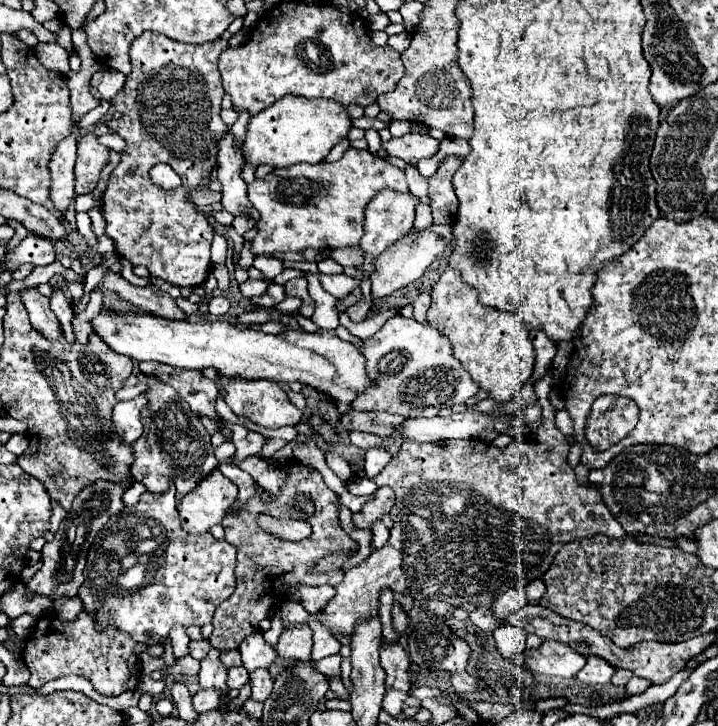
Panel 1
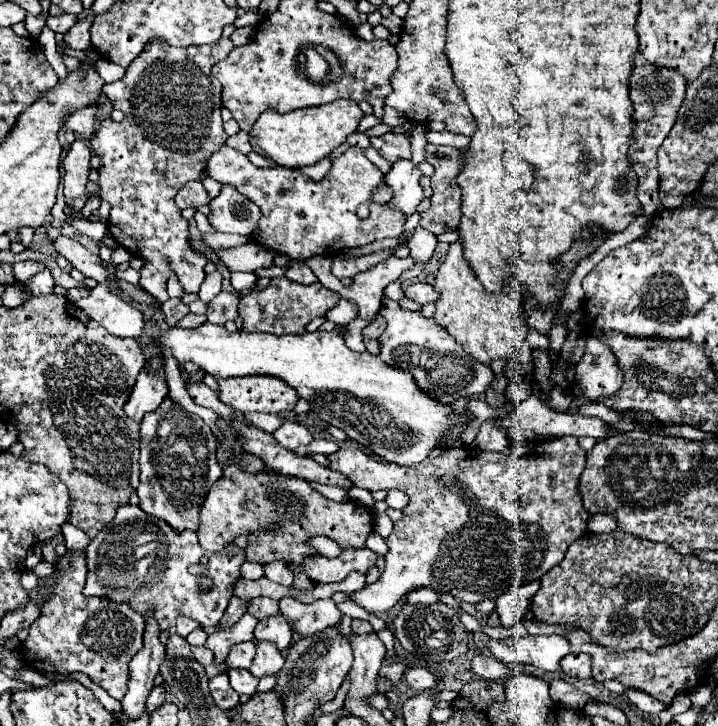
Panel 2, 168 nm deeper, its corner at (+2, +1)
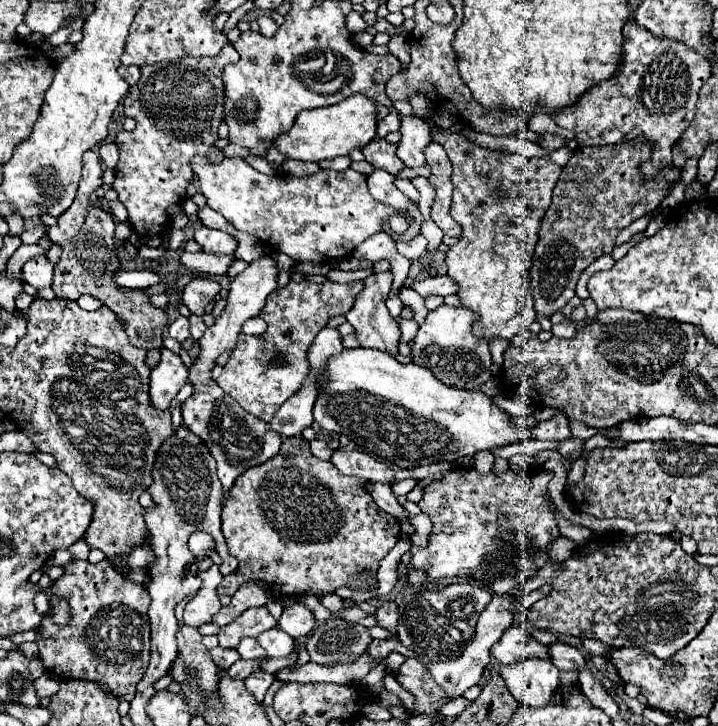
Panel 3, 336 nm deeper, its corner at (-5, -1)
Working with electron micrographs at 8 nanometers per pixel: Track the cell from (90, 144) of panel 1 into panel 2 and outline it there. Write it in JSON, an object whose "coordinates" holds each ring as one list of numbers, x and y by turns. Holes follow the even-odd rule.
{"coordinates":[[76,139,70,149,68,155,64,159,64,197,66,201,74,207,74,209,82,209,88,195,86,195,86,181,88,181,88,173,90,173,90,157,92,157,92,149,88,147,86,141]]}

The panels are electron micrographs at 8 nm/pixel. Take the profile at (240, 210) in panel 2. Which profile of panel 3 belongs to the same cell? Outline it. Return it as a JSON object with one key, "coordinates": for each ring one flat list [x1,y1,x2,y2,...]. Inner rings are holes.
{"coordinates":[[199,227,193,235,193,239,199,243,203,253,219,253,219,255,231,255,235,253,237,241,217,229,209,229,209,227]]}

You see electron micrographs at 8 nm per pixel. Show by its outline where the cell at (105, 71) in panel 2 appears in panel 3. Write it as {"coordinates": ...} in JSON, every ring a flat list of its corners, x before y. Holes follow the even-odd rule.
{"coordinates":[[121,65,121,67,119,67,119,75,127,81,129,87,133,87,133,85,139,81,139,77,141,77,141,69,135,67,135,65,131,65,131,67]]}

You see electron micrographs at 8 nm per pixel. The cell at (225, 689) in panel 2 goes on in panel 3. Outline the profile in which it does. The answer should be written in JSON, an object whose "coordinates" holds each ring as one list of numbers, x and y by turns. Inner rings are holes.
{"coordinates":[[241,659,241,661,237,661,235,667,231,667,231,671,227,671,227,673,233,675,235,679,245,679,247,675,251,675,253,671,257,671,257,669,261,667,261,661,263,661,263,659,251,659,251,661]]}

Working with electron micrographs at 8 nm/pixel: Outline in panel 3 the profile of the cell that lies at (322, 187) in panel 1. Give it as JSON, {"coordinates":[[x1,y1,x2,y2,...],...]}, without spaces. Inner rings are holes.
{"coordinates":[[201,155,191,159,191,169,211,209,219,211,235,229,257,237,295,261,339,261,381,231,381,223,395,213,369,195,367,177,353,169,321,169,307,177,287,173,271,177,251,169,243,159,225,157,221,163,209,163]]}

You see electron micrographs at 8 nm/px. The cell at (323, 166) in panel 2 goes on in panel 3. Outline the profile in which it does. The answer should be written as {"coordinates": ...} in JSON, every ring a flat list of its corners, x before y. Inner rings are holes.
{"coordinates":[[287,159,283,163,283,171,287,171,289,175,295,175,295,177,305,177,305,175,313,175,317,173,321,167,317,163,301,163,301,161,295,161,295,159]]}

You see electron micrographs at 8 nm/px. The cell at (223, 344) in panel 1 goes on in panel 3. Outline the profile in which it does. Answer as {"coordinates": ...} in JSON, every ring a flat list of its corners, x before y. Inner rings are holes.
{"coordinates":[[363,347,345,349,329,359,327,375,329,385,323,389,313,409,313,417,319,427,351,437,351,441,359,443,359,447,365,447,367,451,401,469,415,469,441,461,455,463,457,459,473,457,479,451,493,451,503,445,535,439,531,429,517,427,511,417,501,411,483,391,463,391,447,387,445,383,439,383,439,379,435,379,429,369,415,363,403,365,383,351]]}

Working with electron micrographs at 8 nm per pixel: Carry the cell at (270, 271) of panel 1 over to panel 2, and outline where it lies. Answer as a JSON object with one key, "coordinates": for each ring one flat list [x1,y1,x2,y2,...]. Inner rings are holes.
{"coordinates":[[246,243,234,249,220,249,218,257,228,265,230,271,254,271,258,267,270,267,274,253,258,243]]}

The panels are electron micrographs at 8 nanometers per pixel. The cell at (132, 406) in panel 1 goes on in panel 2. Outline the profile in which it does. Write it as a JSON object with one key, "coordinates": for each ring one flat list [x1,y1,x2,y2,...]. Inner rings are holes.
{"coordinates":[[144,367,124,405,124,413,128,419,140,423,142,415,158,409,166,395,168,395,168,383,166,383,164,373,158,371,156,375,150,375,146,373,146,367]]}

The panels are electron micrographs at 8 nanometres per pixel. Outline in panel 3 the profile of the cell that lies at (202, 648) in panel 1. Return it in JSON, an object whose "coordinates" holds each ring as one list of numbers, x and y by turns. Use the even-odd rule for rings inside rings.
{"coordinates":[[215,647,209,651,213,663,217,665,217,669,229,669,235,661,241,659,241,655,237,653,237,649,223,649,223,647]]}

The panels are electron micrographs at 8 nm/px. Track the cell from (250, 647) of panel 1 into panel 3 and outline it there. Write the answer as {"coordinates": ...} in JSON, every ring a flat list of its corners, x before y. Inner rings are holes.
{"coordinates":[[293,603,283,609,283,615,277,623,285,633,289,633,293,639,297,637,307,637,311,629,315,627,315,615,303,605,303,603]]}

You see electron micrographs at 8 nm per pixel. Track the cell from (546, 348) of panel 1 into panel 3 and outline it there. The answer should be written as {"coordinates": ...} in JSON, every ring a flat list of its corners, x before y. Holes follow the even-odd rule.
{"coordinates":[[639,135,639,139,619,145,579,147,561,171,559,183,553,189,553,203,541,221,539,241,531,259,531,291,539,315,551,317,563,309,575,295,575,285,583,269,599,255,611,253,619,231,657,209,671,193,671,183,681,179,681,169,675,165,667,165,651,179,639,173,641,163,651,159,651,145,649,139]]}

